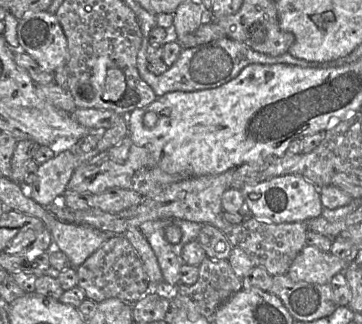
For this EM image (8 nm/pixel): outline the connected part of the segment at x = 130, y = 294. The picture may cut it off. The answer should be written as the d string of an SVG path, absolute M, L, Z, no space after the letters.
M111 235L108 237L91 256L76 268L76 271L78 277L77 286L85 292L86 298L97 304L106 299L117 298L133 305L151 290L151 282L145 271L144 264L124 235Z

